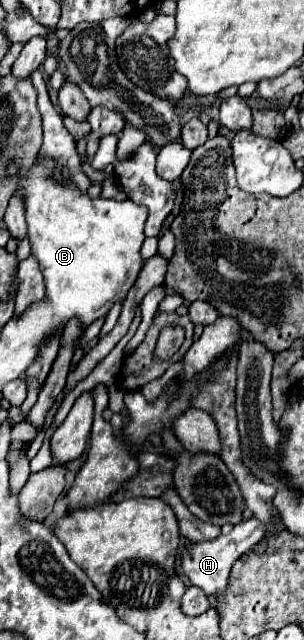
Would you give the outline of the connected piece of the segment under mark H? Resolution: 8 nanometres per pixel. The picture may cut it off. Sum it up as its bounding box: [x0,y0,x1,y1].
[181,517,263,597]

